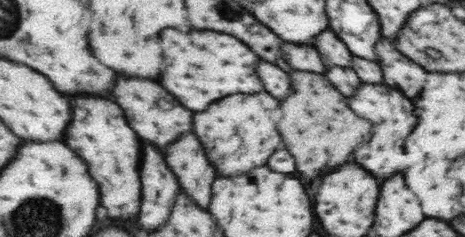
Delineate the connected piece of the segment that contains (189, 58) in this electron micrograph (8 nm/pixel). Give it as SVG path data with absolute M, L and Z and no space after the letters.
M169 28L163 34L165 46L165 62L167 72L163 76L163 84L169 92L173 92L189 110L203 112L211 102L221 100L229 94L257 94L263 90L259 78L255 76L255 68L259 58L237 38L229 34L221 34L215 30L193 30L189 34L181 34L179 30Z

